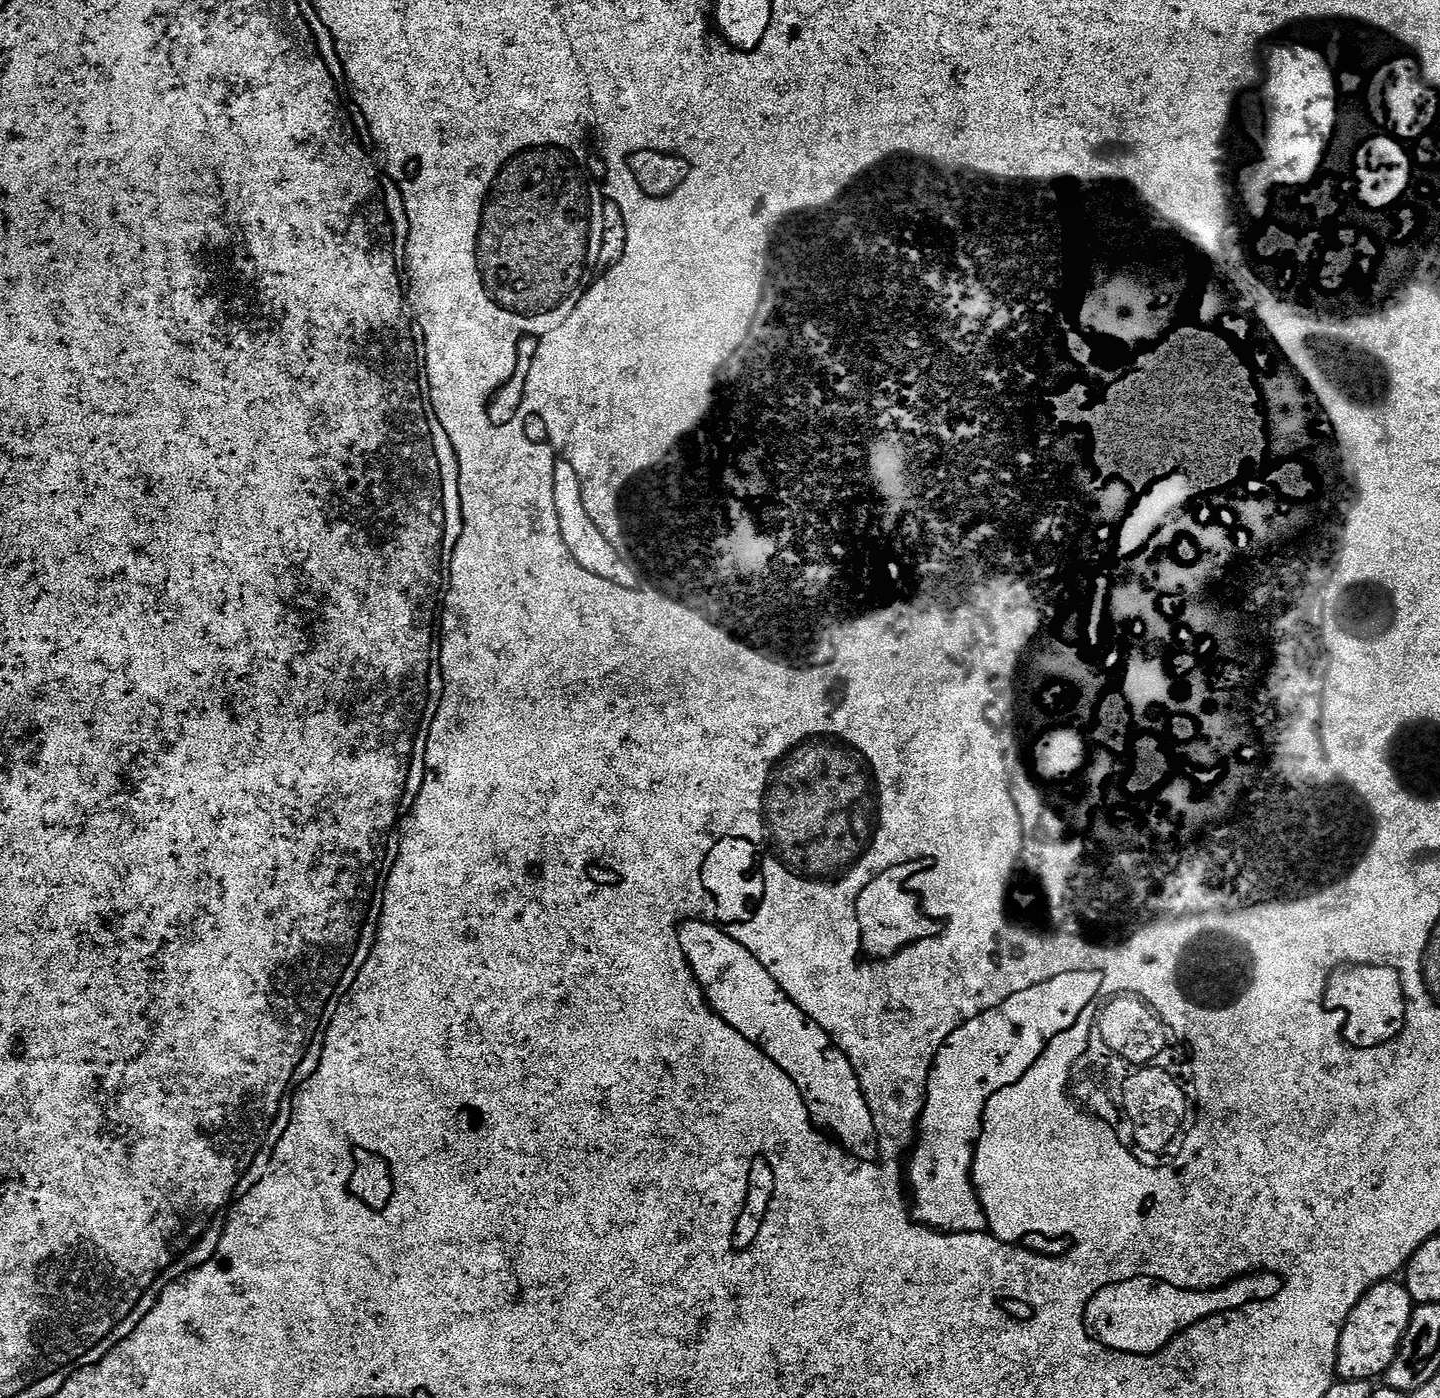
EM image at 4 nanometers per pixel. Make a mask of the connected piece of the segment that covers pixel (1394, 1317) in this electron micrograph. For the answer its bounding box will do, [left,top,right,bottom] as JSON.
[1336,1279,1414,1380]

